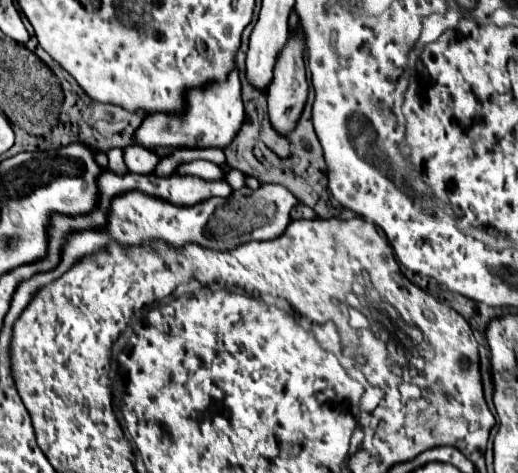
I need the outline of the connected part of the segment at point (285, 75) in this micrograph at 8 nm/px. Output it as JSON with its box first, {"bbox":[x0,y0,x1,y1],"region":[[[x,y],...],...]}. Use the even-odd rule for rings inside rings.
{"bbox":[268,31,308,133],"region":[[[296,31],[296,35],[290,37],[288,43],[282,47],[282,53],[278,55],[278,61],[274,65],[274,79],[268,91],[268,111],[274,129],[278,129],[280,133],[288,133],[294,129],[306,103],[308,83],[306,83],[306,69],[304,69],[304,49],[306,49],[304,35],[302,31]]]}

